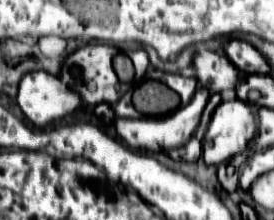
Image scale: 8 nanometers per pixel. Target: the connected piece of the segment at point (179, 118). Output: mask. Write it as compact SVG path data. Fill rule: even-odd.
M197 89L195 95L191 97L189 105L175 109L169 115L163 117L141 117L141 119L117 119L115 127L119 137L133 149L151 149L151 151L169 151L175 149L183 143L187 143L191 139L191 133L195 133L197 125L199 125L199 117L207 105L209 99L209 91L207 89Z

